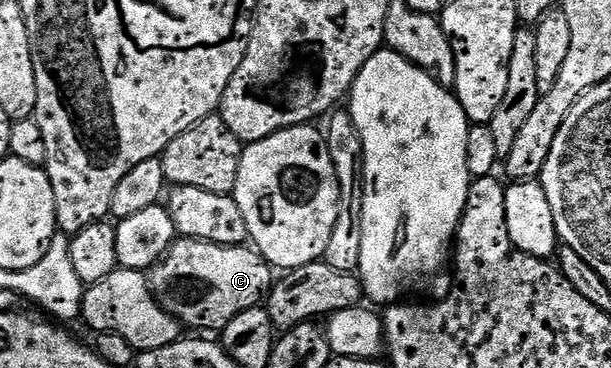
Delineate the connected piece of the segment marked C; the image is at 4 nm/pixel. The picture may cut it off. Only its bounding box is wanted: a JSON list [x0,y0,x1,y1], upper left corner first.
[149,239,272,330]

